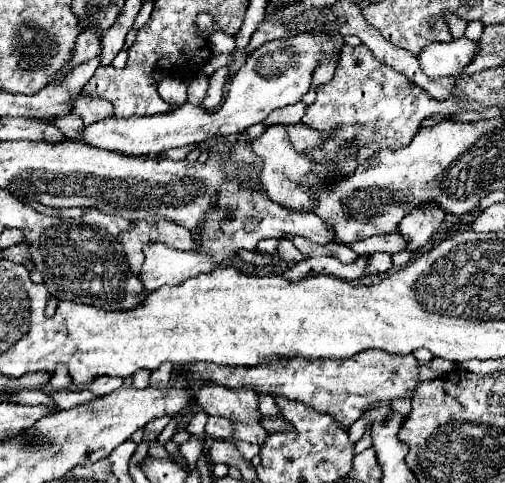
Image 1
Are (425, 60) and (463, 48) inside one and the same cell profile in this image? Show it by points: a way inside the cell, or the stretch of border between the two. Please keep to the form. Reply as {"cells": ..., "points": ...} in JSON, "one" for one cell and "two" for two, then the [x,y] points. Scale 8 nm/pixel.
{"cells":"one","points":[[444,52]]}

